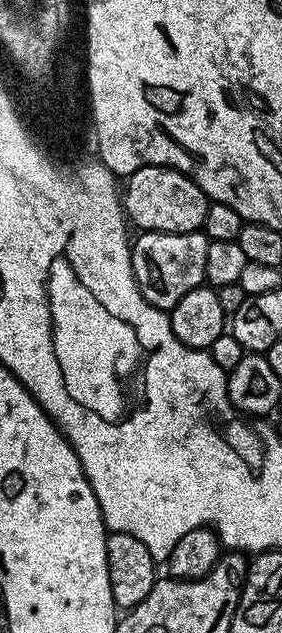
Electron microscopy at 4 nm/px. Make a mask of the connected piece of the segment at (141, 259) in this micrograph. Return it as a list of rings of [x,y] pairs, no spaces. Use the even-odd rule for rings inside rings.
[[[145,230],[132,242],[132,267],[138,288],[147,302],[165,312],[172,311],[194,288],[205,285],[206,248],[210,239],[200,230],[185,234]]]

